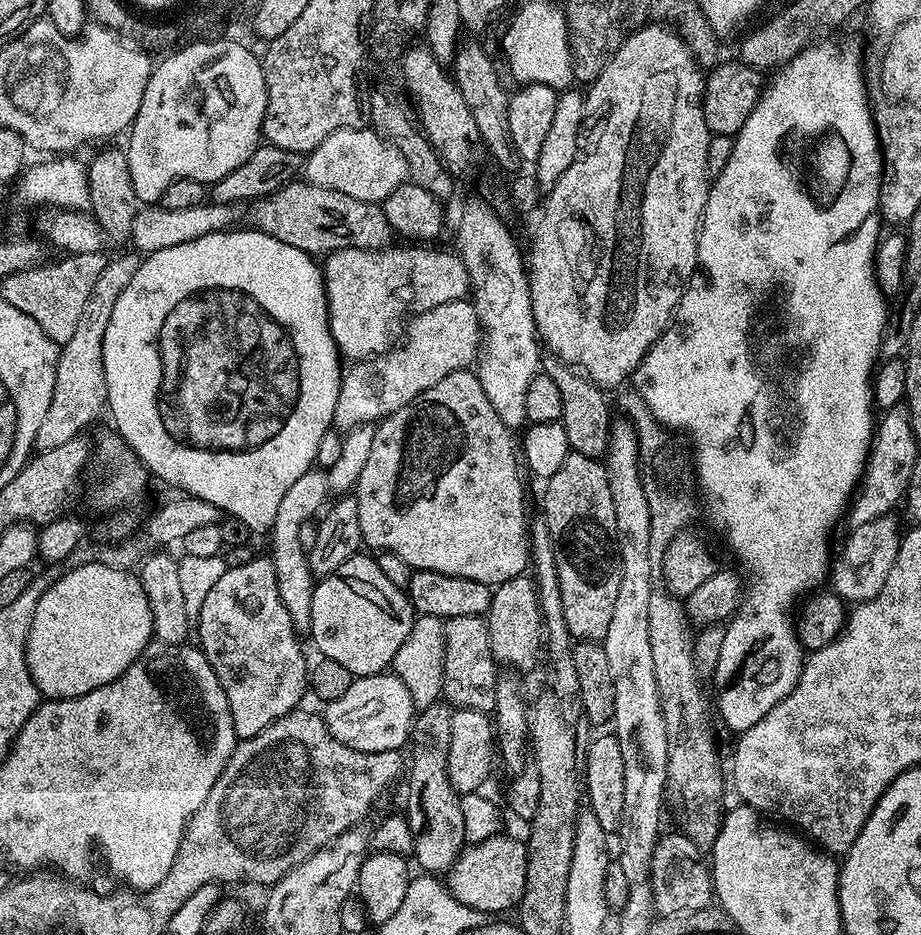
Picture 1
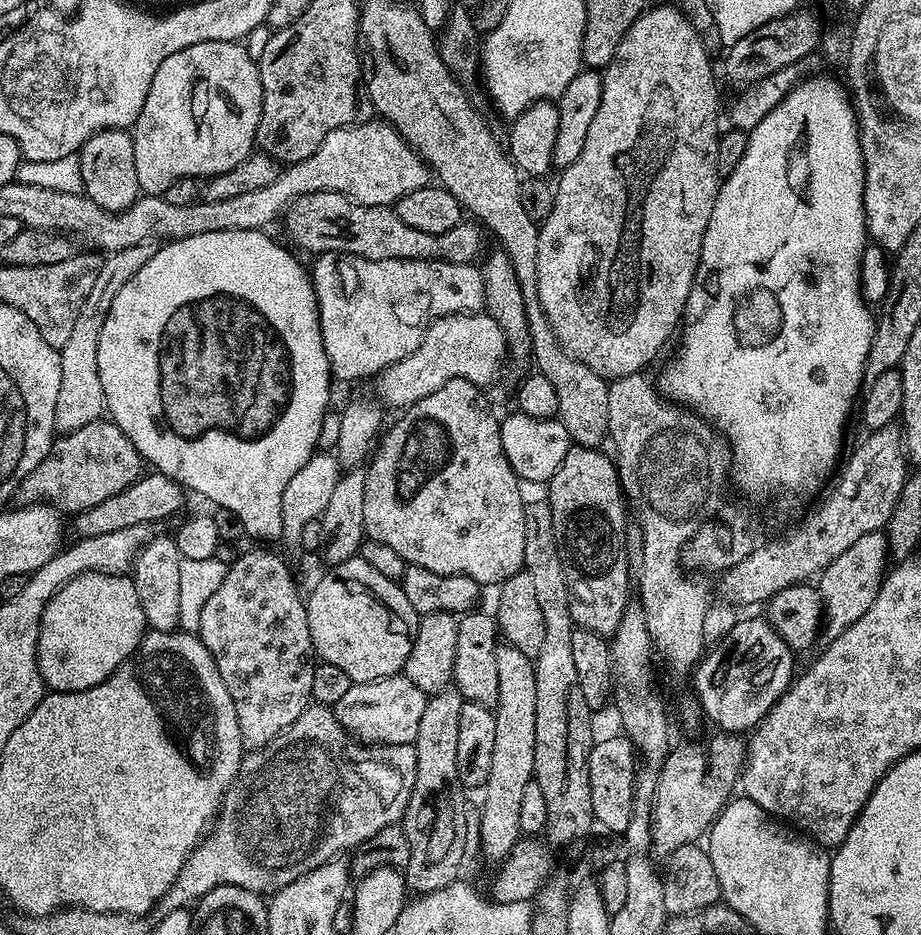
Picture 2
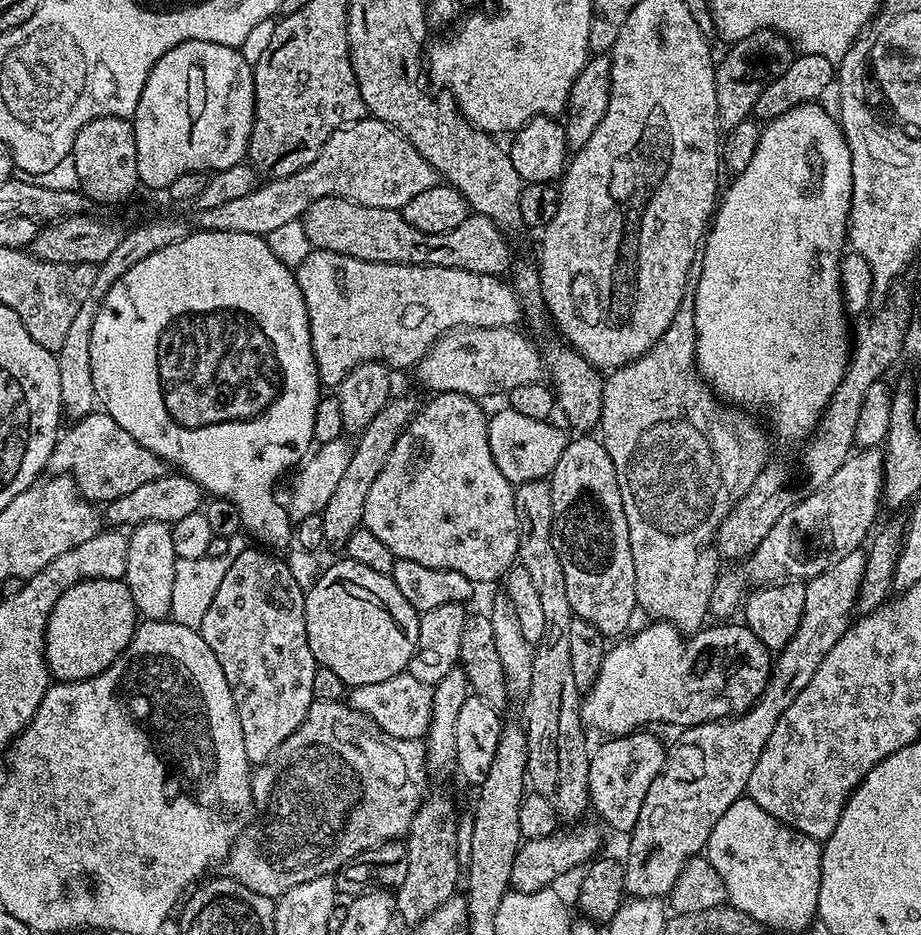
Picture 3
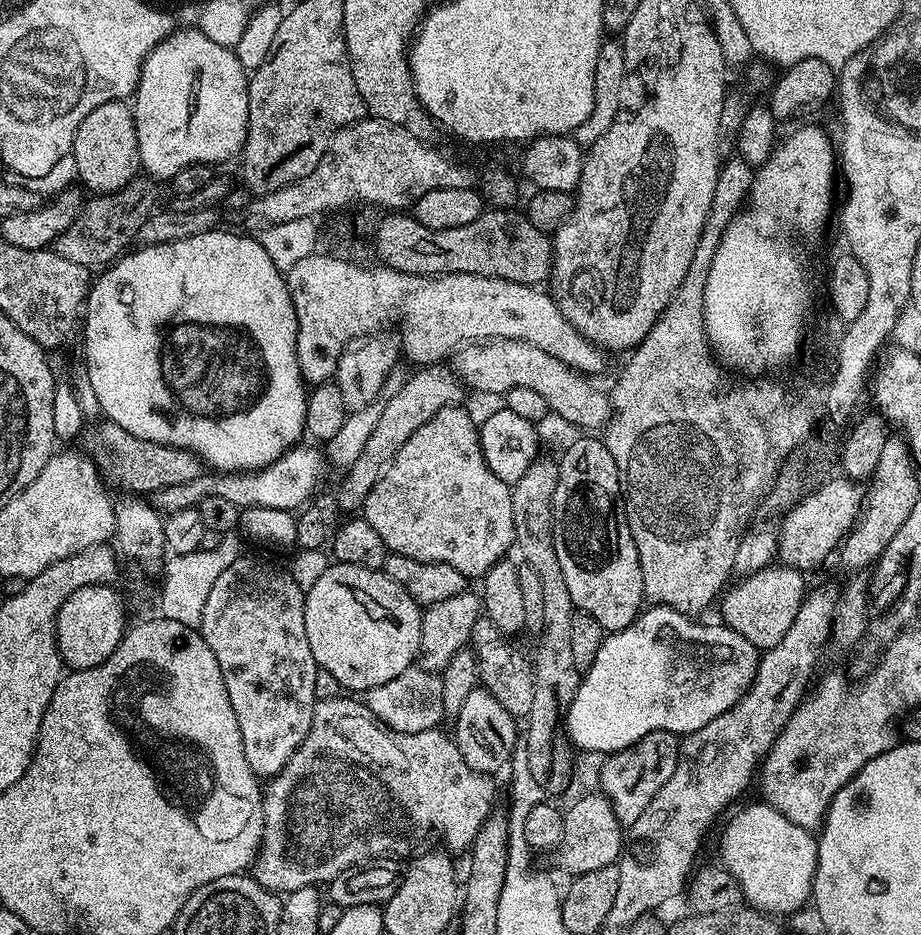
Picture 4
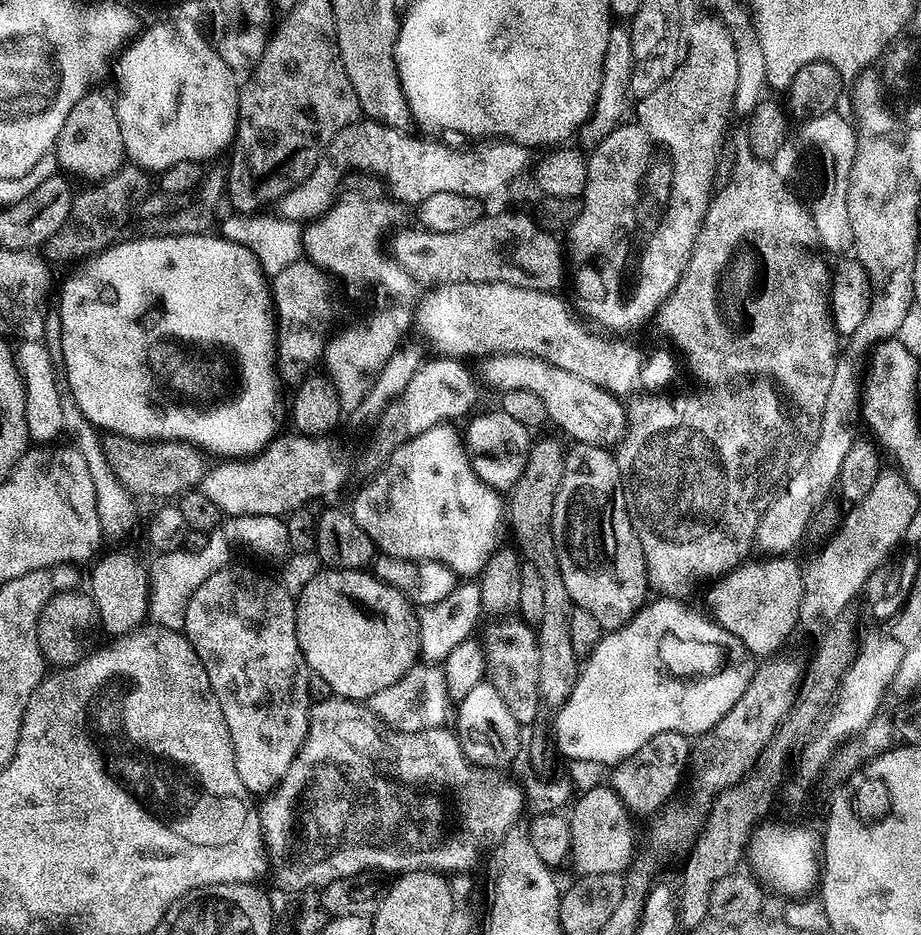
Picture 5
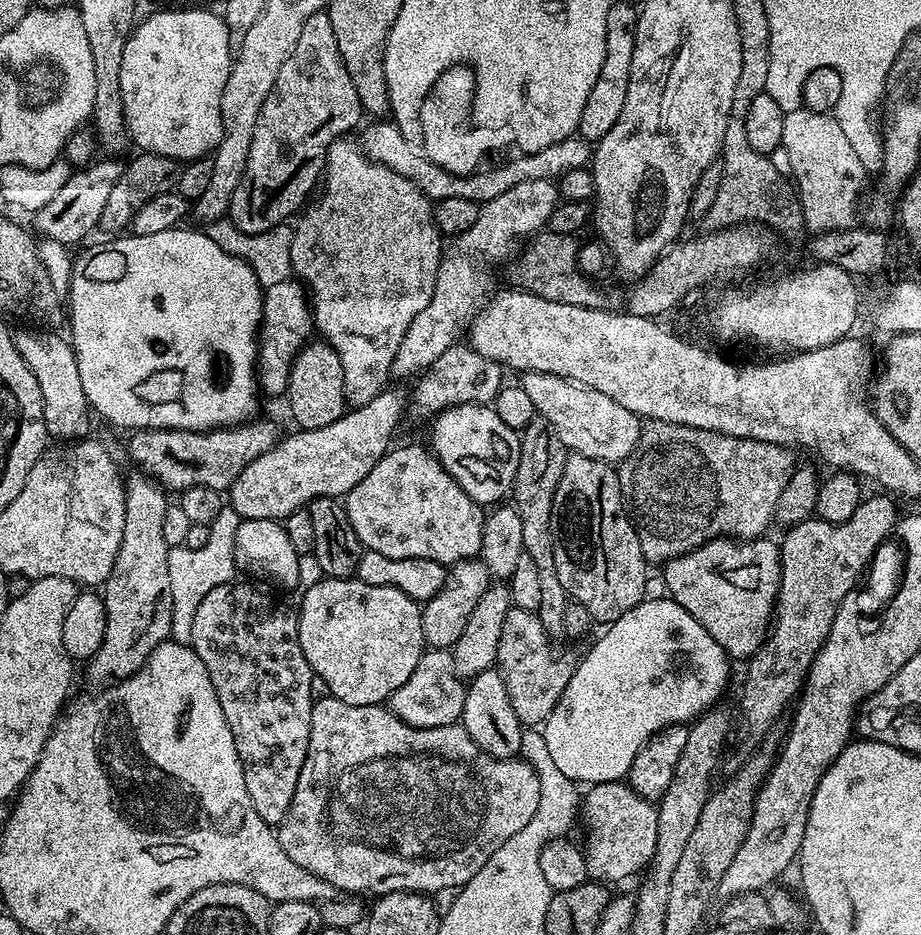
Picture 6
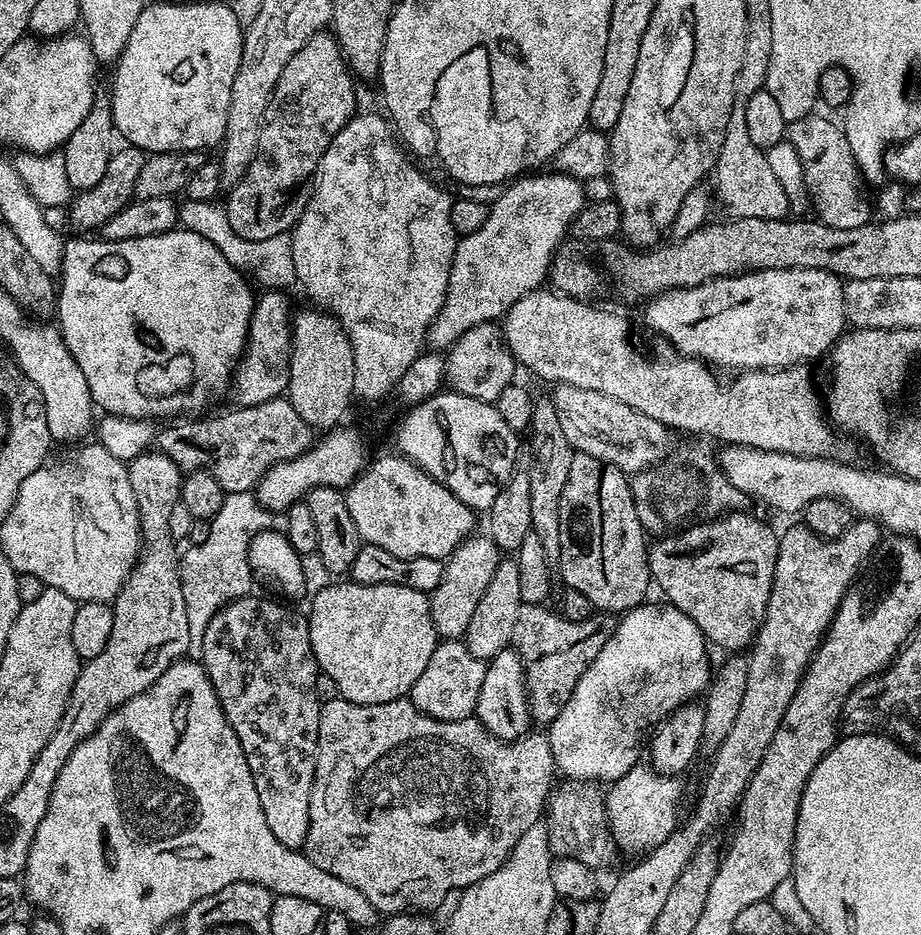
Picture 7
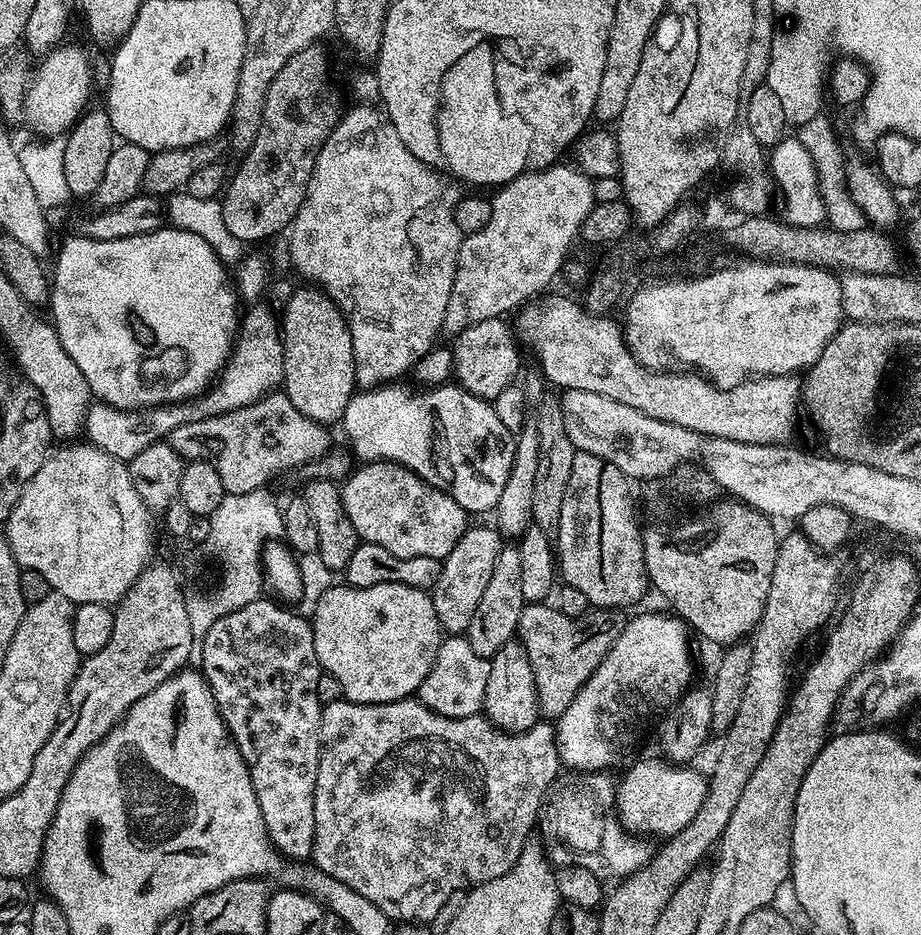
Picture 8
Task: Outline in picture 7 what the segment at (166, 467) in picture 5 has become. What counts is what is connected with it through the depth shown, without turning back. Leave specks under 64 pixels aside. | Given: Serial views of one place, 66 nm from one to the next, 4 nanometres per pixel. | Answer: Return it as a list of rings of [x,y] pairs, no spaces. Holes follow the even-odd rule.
[[[286,398],[262,402],[249,408],[233,407],[233,412],[224,412],[221,416],[188,418],[183,422],[172,422],[169,428],[161,427],[158,432],[158,450],[166,454],[179,466],[181,473],[209,472],[218,478],[218,486],[222,486],[225,494],[230,492],[252,492],[260,479],[278,462],[286,462],[290,458],[298,458],[298,454],[308,451],[314,444],[314,430],[302,417],[298,410]]]

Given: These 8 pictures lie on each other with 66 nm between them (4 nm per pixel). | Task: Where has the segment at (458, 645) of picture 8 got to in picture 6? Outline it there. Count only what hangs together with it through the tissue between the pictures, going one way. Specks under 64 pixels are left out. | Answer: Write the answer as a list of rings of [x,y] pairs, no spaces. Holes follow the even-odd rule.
[[[447,648],[425,650],[414,674],[394,690],[386,704],[402,722],[415,728],[437,728],[457,723],[464,714],[465,681],[456,673],[454,658]]]

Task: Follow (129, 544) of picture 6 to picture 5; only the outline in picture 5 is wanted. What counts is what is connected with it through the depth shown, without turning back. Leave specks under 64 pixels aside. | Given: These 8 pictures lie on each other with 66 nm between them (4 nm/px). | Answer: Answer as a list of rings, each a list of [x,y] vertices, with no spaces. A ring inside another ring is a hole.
[[[112,552],[109,556],[103,556],[95,561],[90,595],[96,602],[99,627],[105,628],[112,638],[123,638],[136,632],[144,619],[149,619],[150,572],[132,552]]]

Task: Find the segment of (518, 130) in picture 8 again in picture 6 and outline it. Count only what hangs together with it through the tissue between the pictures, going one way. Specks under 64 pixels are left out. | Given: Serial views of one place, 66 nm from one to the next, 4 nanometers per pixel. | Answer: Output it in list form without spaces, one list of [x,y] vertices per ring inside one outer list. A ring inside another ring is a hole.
[[[459,64],[450,70],[443,72],[434,82],[434,86],[428,91],[428,97],[422,102],[420,111],[420,121],[422,130],[419,139],[424,140],[422,151],[430,162],[442,166],[447,172],[453,172],[455,176],[467,176],[479,169],[480,164],[495,148],[500,148],[504,144],[505,133],[491,126],[475,126],[471,128],[468,125],[468,119],[473,119],[474,109],[472,107],[472,94],[476,90],[476,80],[466,64]]]

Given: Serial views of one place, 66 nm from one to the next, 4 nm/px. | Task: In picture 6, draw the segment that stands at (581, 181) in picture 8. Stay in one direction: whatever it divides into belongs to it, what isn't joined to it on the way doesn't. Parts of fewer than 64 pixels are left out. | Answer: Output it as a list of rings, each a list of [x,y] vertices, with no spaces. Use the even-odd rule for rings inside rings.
[[[535,180],[534,182],[518,182],[518,186],[510,186],[506,194],[498,194],[498,198],[485,200],[480,204],[478,222],[470,226],[462,234],[451,237],[443,249],[439,272],[436,275],[436,286],[426,310],[418,314],[418,318],[410,324],[402,343],[398,346],[398,353],[392,363],[392,376],[400,378],[415,377],[418,373],[427,371],[427,368],[438,360],[450,348],[457,343],[461,336],[467,331],[472,319],[484,309],[488,301],[492,299],[497,291],[496,276],[492,268],[507,265],[517,255],[516,236],[521,242],[545,231],[548,220],[554,214],[557,205],[561,203],[562,197],[559,187],[551,180]]]

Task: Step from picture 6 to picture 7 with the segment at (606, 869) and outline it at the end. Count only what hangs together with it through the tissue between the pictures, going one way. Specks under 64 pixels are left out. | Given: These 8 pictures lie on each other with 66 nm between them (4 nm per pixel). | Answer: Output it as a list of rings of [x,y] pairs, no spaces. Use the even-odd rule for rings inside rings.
[[[651,766],[631,768],[622,774],[622,778],[611,781],[604,798],[608,829],[623,851],[625,848],[628,852],[647,854],[675,834],[681,819],[680,799],[684,796],[680,782],[679,779],[662,775]]]

